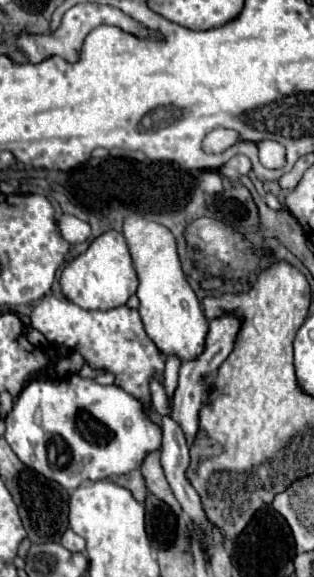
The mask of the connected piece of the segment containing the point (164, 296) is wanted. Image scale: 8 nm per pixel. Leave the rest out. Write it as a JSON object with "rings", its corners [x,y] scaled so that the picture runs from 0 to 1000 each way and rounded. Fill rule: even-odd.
{"rings":[[[411,371],[411,378],[392,385],[392,409],[404,412],[411,437],[424,444],[424,464],[443,482],[436,513],[449,523],[443,544],[462,562],[462,575],[532,620],[557,617],[576,627],[627,624],[653,603],[666,558],[646,548],[634,520],[570,461],[551,406],[500,385]]]}

